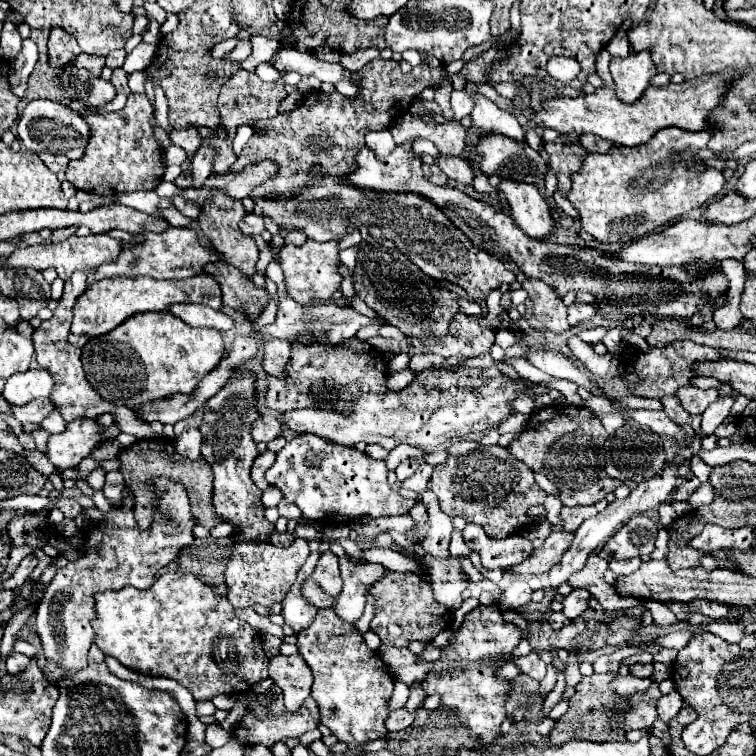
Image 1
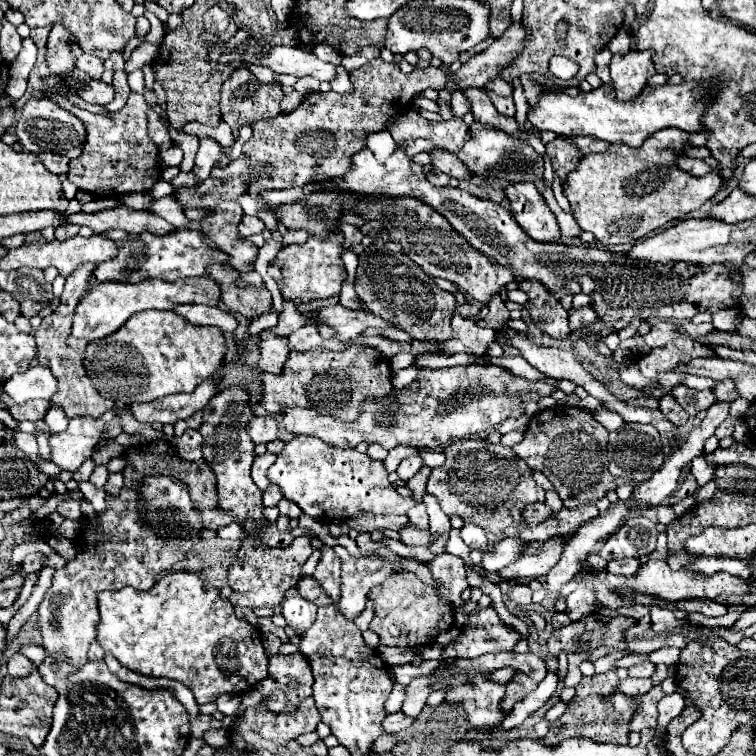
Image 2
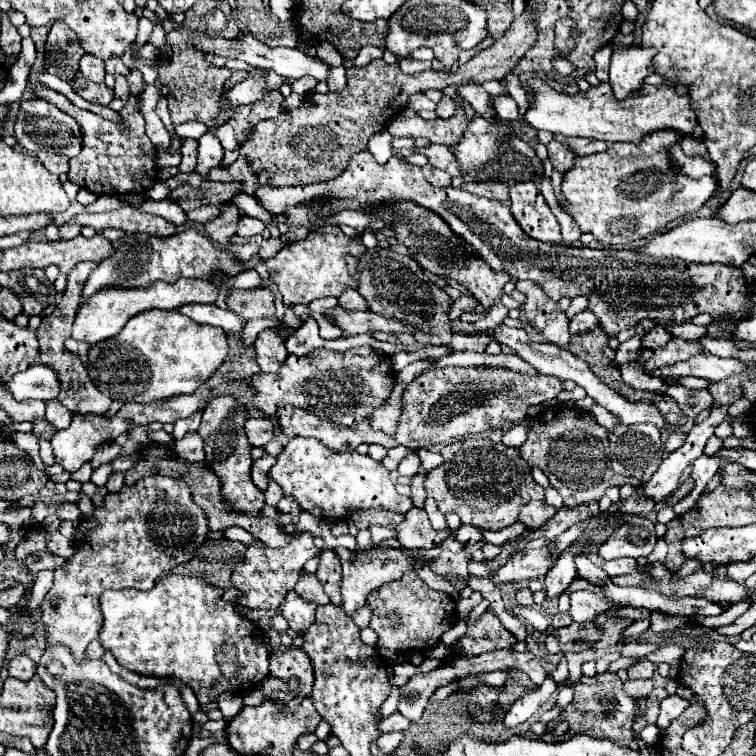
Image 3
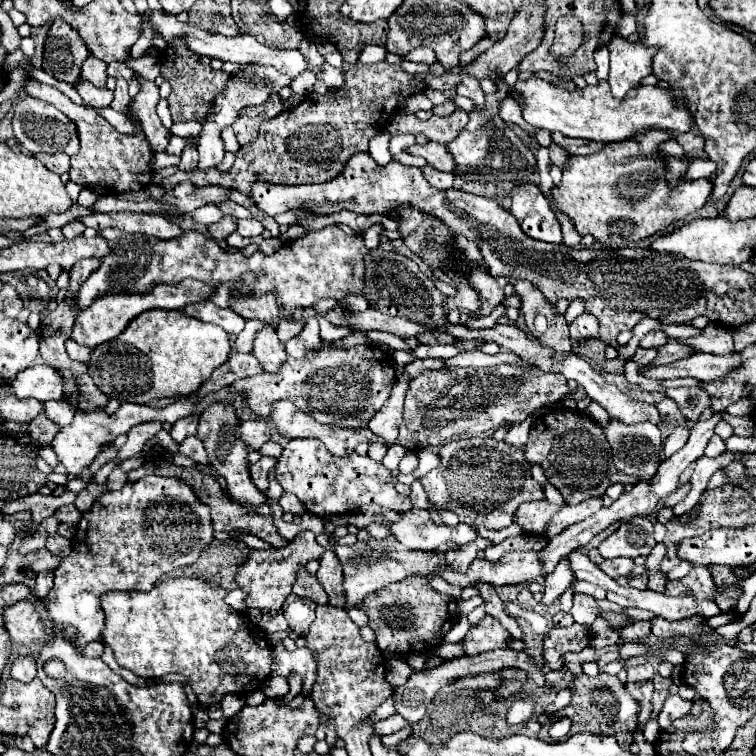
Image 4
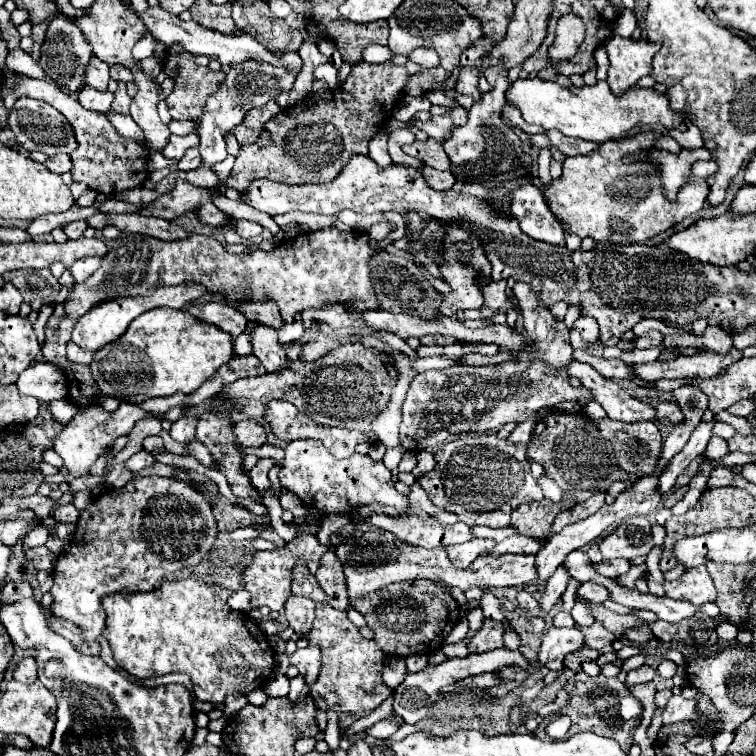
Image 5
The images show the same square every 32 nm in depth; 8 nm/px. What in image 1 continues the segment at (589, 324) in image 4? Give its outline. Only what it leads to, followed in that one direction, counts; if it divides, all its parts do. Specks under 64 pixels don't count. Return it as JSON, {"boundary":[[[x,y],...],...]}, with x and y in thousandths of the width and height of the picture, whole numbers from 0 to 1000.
{"boundary":[[[757,402],[751,407],[751,426],[759,434],[759,431],[767,431],[770,426],[775,426],[775,423],[783,423],[786,415],[788,415],[786,402]]]}

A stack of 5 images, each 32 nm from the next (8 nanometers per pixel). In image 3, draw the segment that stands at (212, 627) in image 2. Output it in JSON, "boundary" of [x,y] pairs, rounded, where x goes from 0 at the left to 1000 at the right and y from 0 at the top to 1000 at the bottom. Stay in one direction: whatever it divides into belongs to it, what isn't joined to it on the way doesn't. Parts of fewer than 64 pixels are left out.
{"boundary":[[[220,762],[201,780],[140,780],[132,788],[132,804],[138,812],[138,828],[132,833],[132,849],[151,865],[159,881],[188,894],[233,894],[251,905],[267,934],[286,929],[296,915],[328,915],[333,907],[354,894],[357,862],[344,849],[336,825],[316,815],[308,800],[294,794],[294,778],[278,775],[254,762]]]}

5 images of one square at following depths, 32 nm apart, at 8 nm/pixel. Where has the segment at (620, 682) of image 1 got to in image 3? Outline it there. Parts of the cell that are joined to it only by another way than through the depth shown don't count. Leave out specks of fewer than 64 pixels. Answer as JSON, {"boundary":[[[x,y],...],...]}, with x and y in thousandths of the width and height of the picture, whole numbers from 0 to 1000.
{"boundary":[[[828,899],[825,913],[847,929],[847,944],[852,944],[852,926],[860,921],[865,905],[862,899]]]}

